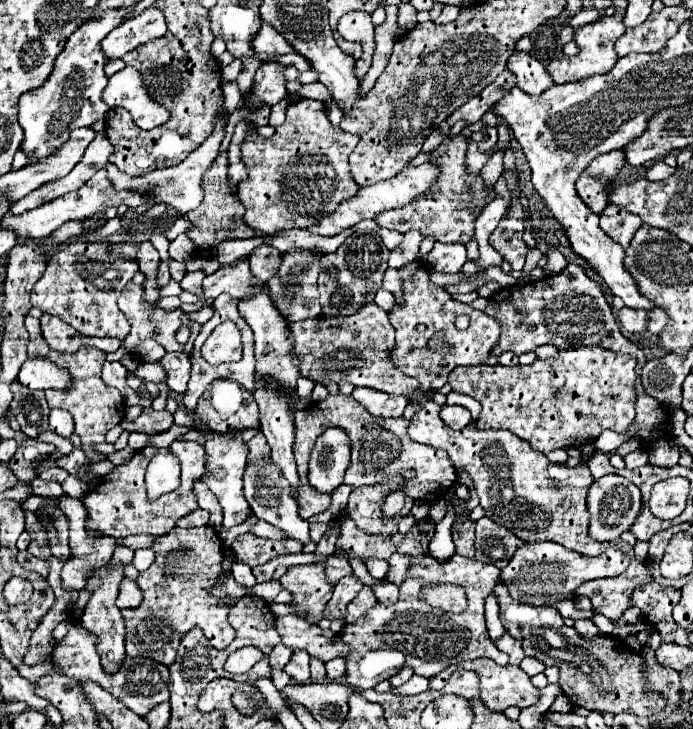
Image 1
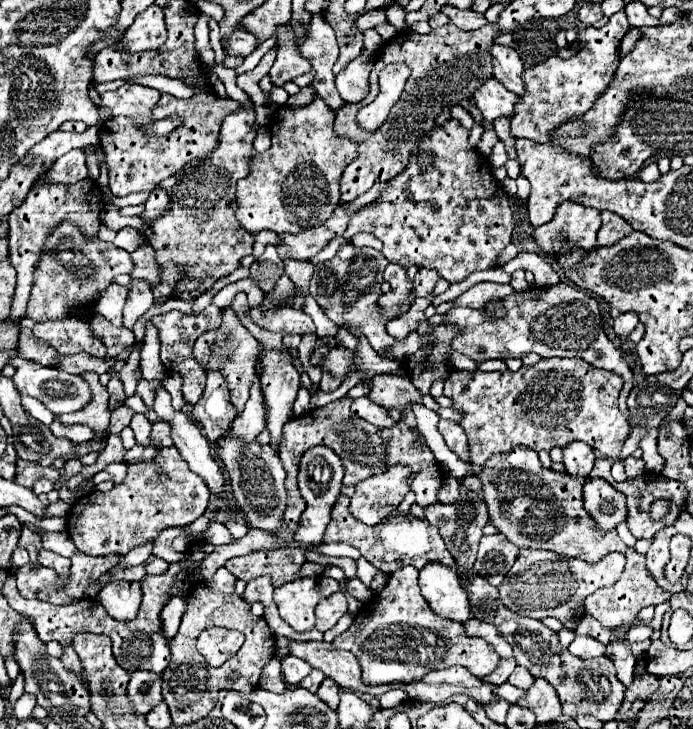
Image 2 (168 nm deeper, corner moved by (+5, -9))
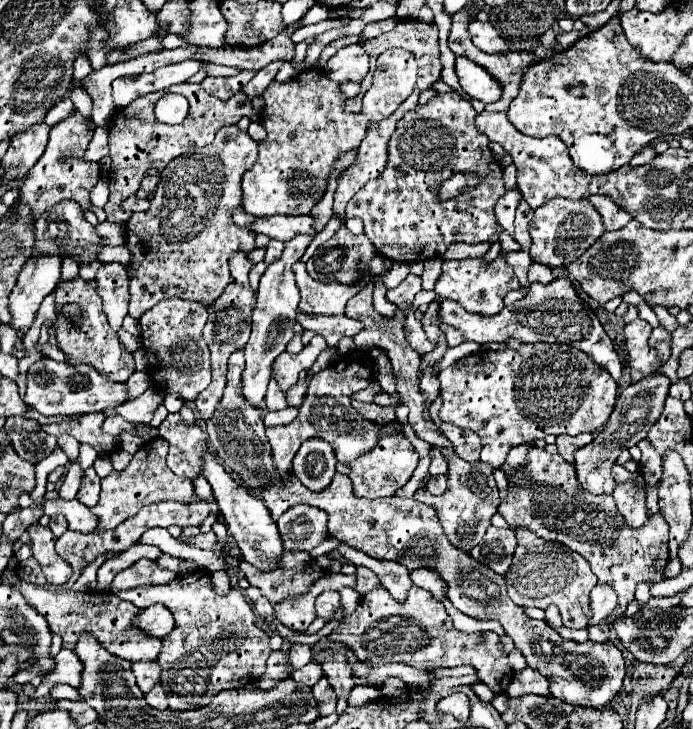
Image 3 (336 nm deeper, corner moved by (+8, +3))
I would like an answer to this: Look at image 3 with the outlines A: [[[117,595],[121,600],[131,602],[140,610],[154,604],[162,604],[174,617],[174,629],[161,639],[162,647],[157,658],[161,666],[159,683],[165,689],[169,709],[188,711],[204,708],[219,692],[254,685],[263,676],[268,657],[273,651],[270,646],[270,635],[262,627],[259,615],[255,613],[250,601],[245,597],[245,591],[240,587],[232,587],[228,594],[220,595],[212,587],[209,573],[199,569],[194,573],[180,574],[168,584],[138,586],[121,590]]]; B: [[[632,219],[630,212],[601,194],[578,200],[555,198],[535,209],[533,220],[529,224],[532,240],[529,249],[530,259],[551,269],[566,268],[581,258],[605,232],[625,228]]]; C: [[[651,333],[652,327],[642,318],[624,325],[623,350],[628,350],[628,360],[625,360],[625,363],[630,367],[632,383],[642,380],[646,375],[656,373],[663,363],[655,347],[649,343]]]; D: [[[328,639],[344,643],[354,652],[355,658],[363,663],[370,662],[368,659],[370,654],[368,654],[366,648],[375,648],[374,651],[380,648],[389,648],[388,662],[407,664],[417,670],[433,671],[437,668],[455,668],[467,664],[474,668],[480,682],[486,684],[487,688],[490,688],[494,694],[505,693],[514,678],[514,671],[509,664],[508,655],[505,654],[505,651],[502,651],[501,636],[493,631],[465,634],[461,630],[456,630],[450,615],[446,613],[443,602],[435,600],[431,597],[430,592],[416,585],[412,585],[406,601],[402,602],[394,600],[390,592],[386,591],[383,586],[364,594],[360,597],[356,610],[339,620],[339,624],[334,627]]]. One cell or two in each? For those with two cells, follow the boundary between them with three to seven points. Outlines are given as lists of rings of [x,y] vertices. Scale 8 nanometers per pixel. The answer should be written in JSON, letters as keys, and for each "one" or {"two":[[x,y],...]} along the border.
{"A":"one","B":{"two":[[587,199],[602,218],[602,225],[606,231]]},"C":"one","D":"one"}

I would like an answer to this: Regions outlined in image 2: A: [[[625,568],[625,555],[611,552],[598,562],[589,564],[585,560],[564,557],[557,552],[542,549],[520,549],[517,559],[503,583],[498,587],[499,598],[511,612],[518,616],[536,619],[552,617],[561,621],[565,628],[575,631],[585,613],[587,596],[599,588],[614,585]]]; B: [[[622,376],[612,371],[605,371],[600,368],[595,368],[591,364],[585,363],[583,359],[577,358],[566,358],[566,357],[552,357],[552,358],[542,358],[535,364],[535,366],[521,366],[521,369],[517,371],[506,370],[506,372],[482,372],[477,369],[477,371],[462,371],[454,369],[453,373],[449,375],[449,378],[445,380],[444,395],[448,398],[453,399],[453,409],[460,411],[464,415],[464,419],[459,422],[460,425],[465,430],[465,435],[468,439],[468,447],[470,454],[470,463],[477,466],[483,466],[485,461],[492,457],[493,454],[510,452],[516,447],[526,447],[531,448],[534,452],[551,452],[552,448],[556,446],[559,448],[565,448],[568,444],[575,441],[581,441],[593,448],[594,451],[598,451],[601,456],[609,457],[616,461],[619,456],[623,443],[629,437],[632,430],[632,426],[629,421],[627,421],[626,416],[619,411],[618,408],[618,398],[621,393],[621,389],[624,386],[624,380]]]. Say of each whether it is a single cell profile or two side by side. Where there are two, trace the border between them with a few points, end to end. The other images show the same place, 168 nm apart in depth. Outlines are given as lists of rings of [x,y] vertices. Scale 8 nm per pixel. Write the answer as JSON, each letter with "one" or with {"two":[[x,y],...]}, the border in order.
{"A":"one","B":"one"}

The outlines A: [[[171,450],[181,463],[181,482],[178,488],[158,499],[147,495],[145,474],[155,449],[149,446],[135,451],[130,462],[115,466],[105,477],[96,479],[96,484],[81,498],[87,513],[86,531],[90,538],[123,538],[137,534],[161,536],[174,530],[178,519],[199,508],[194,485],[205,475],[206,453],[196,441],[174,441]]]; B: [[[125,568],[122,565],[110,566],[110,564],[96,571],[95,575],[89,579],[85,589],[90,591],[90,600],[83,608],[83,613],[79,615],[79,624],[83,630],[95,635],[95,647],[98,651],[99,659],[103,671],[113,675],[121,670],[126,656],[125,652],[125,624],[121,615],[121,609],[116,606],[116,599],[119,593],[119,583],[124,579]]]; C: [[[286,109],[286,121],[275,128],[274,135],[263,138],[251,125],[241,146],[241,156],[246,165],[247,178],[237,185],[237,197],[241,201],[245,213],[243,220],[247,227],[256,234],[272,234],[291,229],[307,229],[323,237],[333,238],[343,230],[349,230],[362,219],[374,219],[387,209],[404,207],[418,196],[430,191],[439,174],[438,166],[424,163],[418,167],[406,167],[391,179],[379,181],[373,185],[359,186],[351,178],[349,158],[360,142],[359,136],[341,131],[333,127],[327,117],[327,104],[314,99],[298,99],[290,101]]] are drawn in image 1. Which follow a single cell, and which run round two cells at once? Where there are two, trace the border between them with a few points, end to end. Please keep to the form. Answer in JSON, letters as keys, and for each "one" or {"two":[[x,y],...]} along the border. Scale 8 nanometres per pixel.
{"A":"one","B":"one","C":{"two":[[359,186],[332,213],[308,228]]}}

